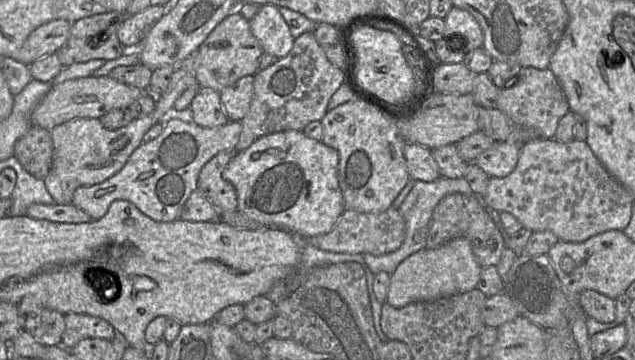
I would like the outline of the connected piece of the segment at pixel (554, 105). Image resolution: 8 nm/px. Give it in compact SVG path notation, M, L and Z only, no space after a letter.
M534 67L522 68L513 83L501 88L496 108L516 124L535 129L538 137L545 139L554 138L560 119L570 111L567 99L554 73L549 68Z

